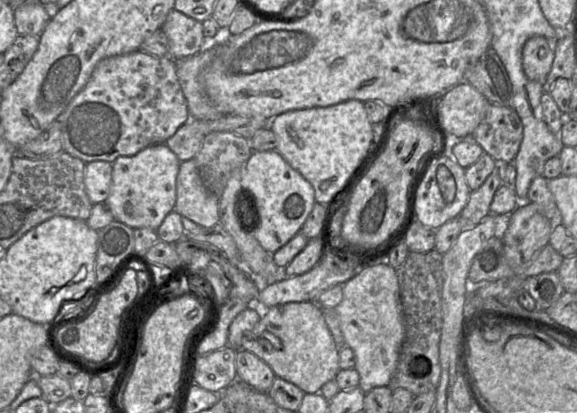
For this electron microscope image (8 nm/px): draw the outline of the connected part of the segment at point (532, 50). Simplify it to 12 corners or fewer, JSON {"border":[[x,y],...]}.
{"border":[[545,37],[528,39],[522,50],[527,78],[544,84],[554,57]]}

